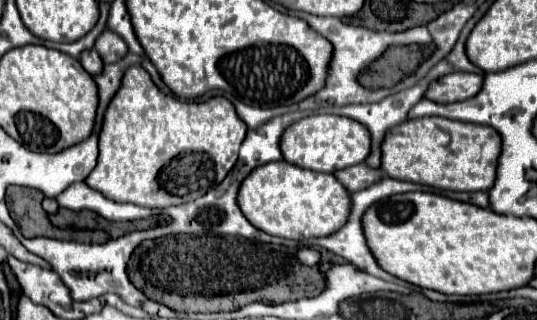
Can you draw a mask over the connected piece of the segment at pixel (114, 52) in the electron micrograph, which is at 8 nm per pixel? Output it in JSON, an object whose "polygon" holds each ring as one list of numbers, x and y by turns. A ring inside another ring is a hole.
{"polygon":[[104,31,104,33,96,39,94,49,98,51,98,55,100,55,100,59,102,59,104,63,116,63,116,61,122,59,122,57,126,55,126,51,128,51,126,43,122,43,122,37,116,35,116,33,112,33,112,31]]}

